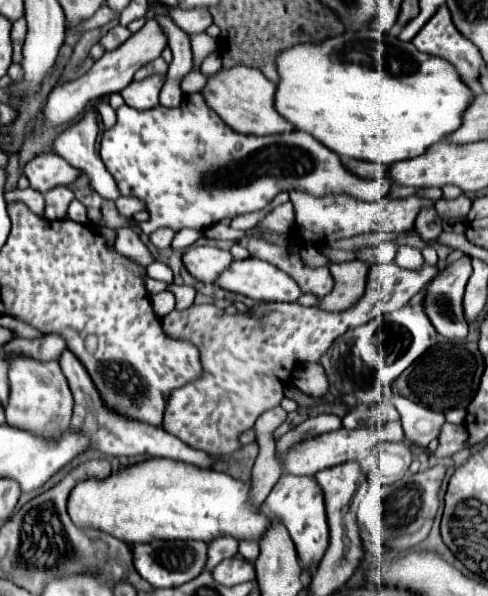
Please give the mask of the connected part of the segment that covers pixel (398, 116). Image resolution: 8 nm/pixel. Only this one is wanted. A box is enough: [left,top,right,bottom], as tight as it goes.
[274,27,472,165]

